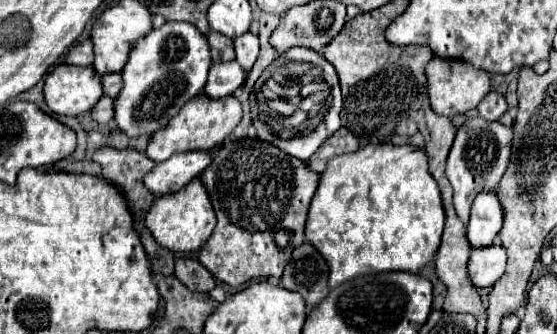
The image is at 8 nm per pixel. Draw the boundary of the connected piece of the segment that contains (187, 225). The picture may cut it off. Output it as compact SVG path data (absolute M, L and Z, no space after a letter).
M191 179L181 191L171 195L161 195L153 201L151 209L145 215L145 225L153 233L155 241L171 251L179 253L195 253L203 247L203 243L213 235L215 231L215 213L207 195L207 189L197 179Z

